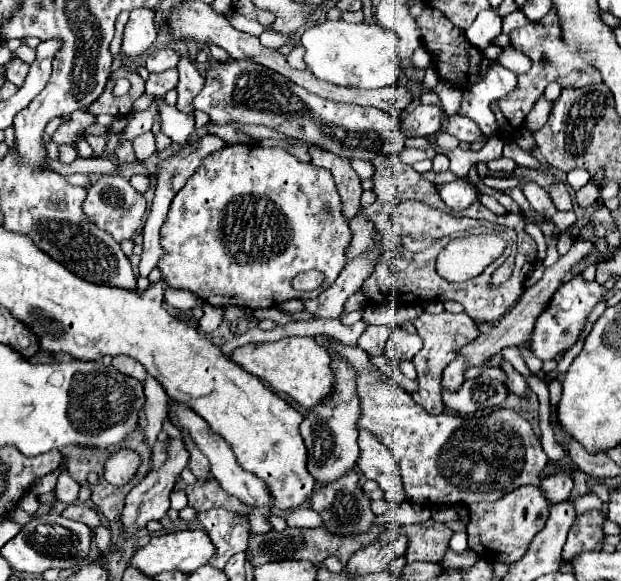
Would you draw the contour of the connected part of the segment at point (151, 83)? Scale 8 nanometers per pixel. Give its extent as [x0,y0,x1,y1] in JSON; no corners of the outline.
[146,69,178,97]

